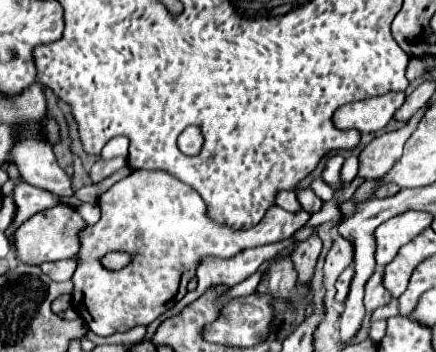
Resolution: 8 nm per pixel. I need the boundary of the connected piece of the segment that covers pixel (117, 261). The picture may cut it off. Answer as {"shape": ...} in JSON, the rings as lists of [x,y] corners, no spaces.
{"shape":[[[113,251],[113,253],[103,255],[103,265],[107,269],[123,269],[129,263],[131,263],[131,257],[125,251]]]}

